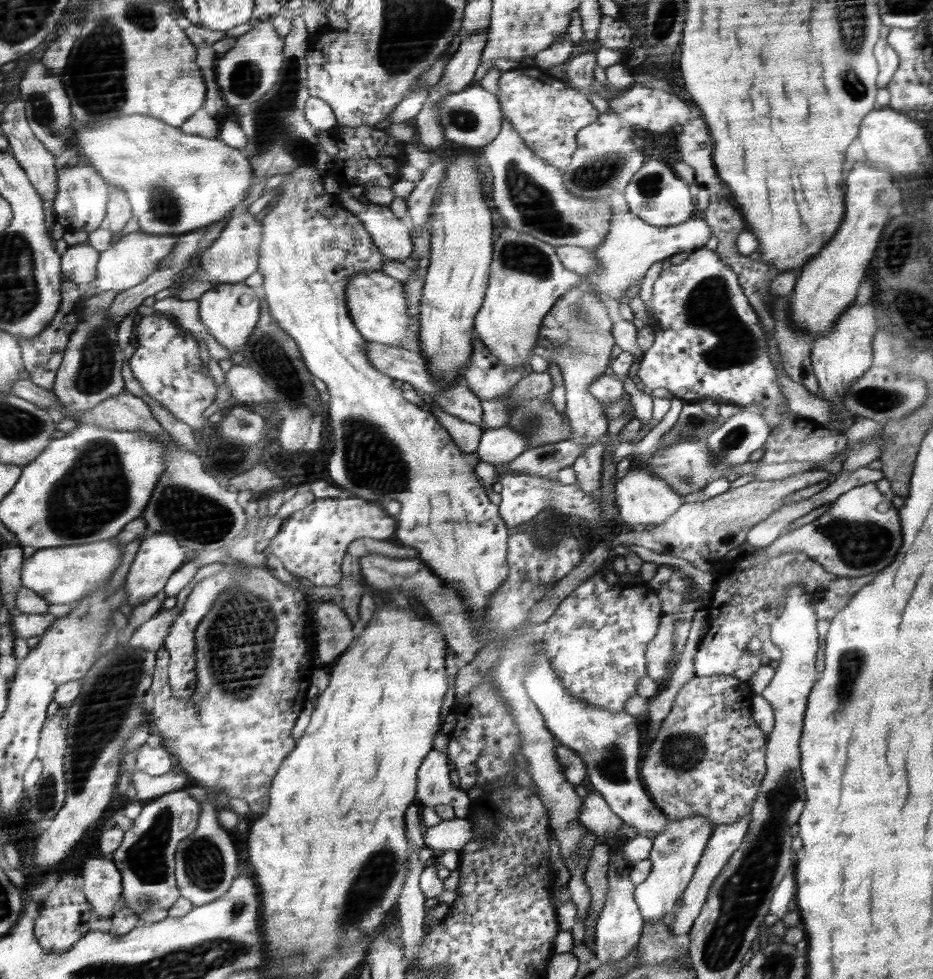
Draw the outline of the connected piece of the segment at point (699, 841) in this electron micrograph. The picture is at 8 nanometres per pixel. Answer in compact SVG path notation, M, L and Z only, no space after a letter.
M697 814L680 820L669 818L666 832L654 836L653 852L647 858L652 863L652 872L634 888L634 900L644 921L662 920L666 912L672 910L674 902L684 896L715 828L709 818Z

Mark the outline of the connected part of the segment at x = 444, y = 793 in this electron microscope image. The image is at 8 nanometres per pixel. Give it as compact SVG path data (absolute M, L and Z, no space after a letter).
M436 749L425 757L418 773L417 797L420 804L426 807L450 805L454 809L455 817L464 819L469 816L471 800L466 791L452 786L448 760L447 752Z

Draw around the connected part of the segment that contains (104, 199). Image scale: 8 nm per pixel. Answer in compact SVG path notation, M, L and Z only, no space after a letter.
M94 165L62 167L58 169L58 200L56 211L61 230L70 232L84 230L88 233L98 230L109 216L109 202L112 186Z

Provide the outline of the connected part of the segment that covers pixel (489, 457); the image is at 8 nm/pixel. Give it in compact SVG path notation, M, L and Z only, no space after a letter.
M506 426L482 431L476 454L494 465L509 463L528 448L528 438Z

